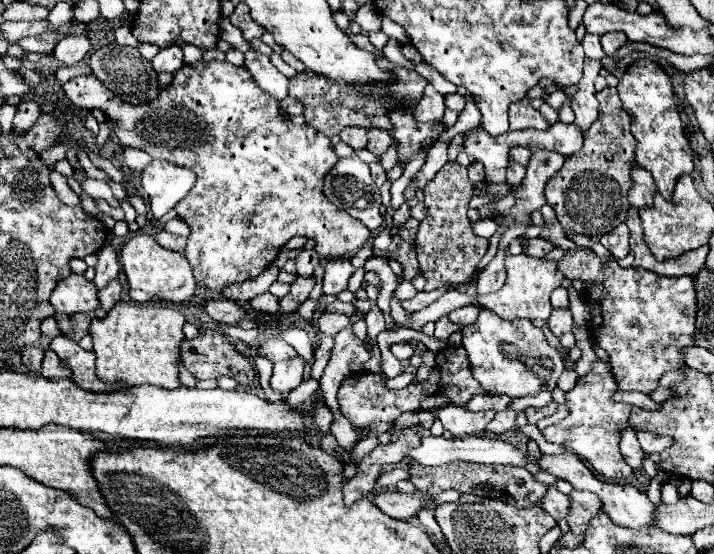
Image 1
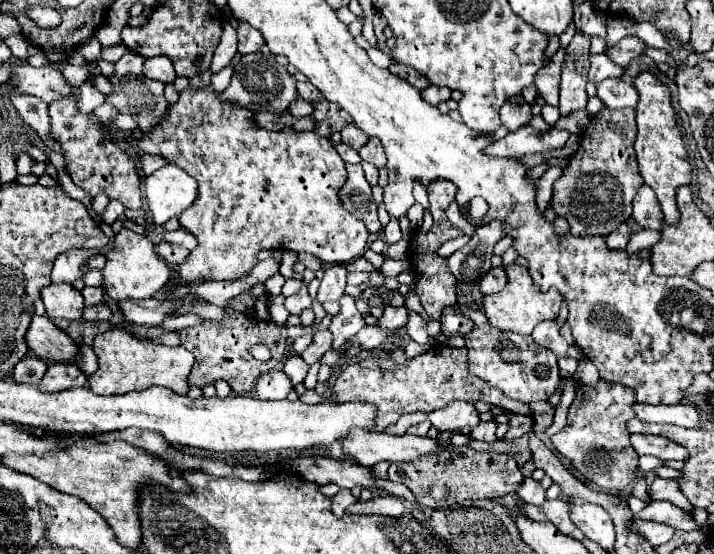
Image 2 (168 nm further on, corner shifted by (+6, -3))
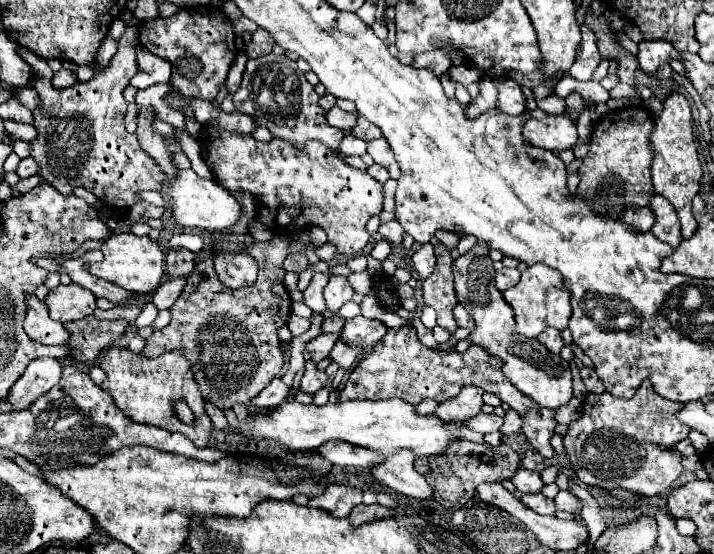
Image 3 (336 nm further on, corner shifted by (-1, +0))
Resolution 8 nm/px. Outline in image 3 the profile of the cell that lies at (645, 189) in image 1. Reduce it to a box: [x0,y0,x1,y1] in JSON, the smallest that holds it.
[649,194,681,248]

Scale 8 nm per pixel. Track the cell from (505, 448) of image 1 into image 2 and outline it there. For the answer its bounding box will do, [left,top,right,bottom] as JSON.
[342,429,440,465]

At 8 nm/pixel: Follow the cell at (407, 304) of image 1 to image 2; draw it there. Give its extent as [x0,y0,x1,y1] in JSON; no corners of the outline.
[378,307,406,331]

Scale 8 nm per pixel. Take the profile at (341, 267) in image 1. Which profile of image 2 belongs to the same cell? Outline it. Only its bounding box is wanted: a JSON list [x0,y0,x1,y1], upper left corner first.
[318,265,346,303]

